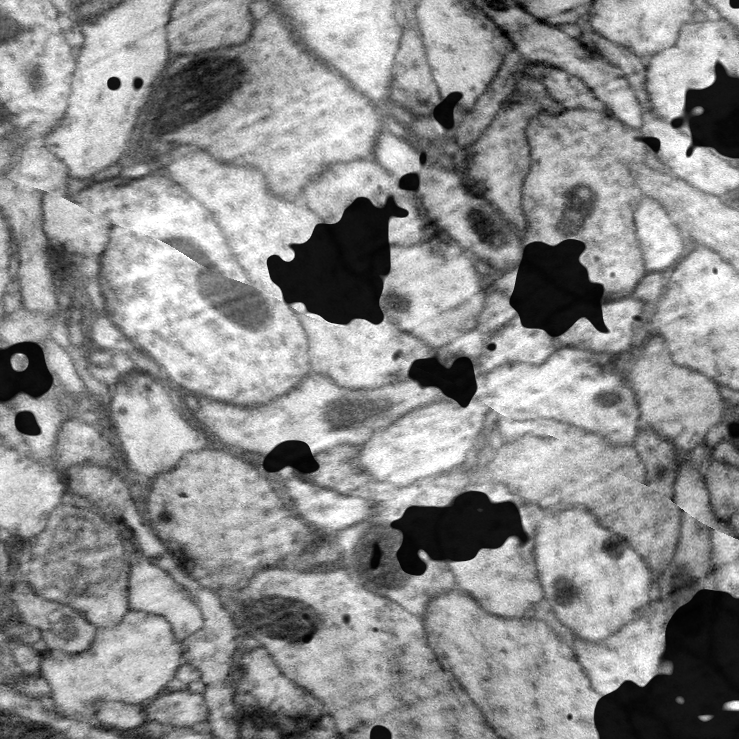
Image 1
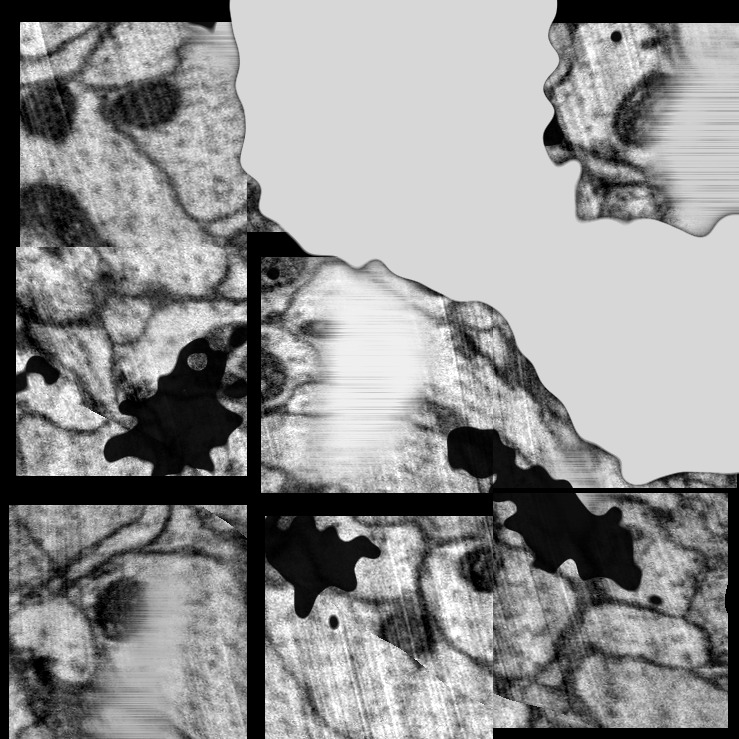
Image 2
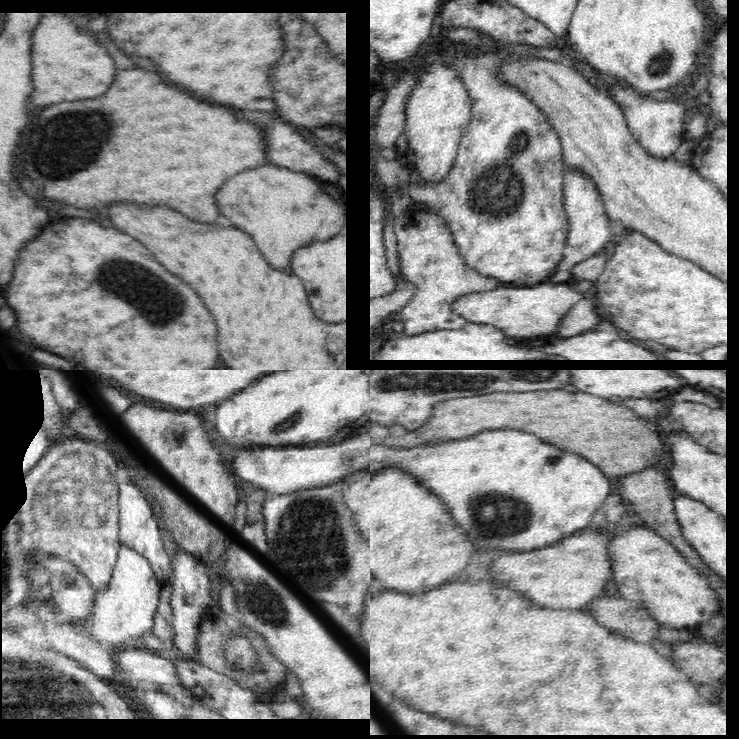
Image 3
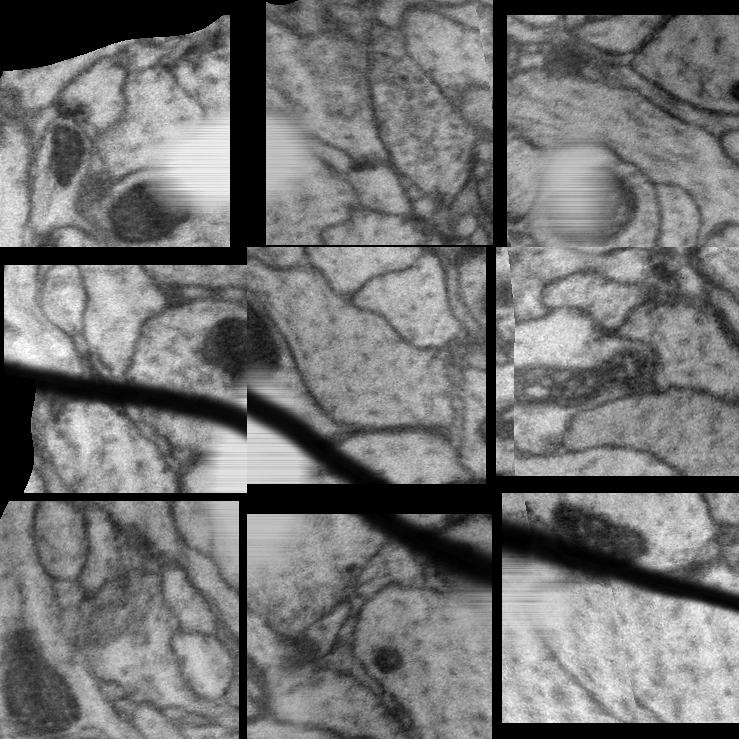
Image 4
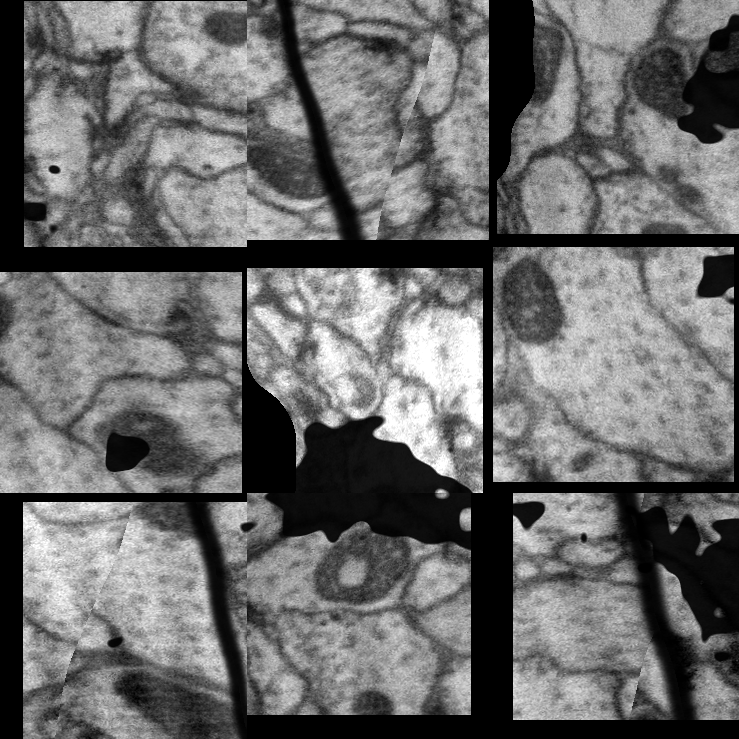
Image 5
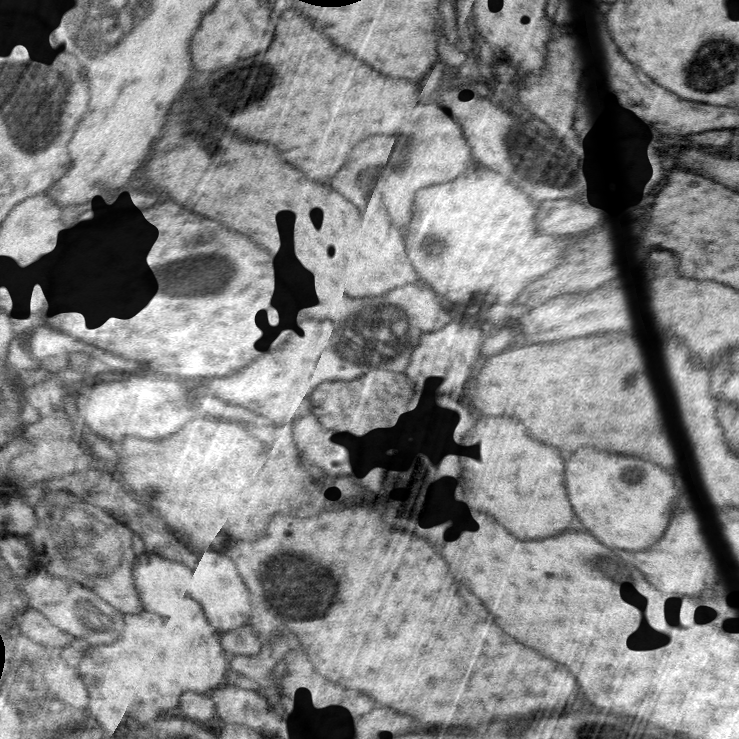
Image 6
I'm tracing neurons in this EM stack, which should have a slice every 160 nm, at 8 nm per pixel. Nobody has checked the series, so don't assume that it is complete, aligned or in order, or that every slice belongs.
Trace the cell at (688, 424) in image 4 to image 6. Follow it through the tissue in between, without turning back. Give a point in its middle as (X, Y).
(564, 395)

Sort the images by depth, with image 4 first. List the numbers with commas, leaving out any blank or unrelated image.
4, 3, 1, 6, 5, 2

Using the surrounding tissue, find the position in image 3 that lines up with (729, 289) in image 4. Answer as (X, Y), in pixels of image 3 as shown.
(634, 326)

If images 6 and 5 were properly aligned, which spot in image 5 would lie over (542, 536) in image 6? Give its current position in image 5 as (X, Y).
(86, 531)

